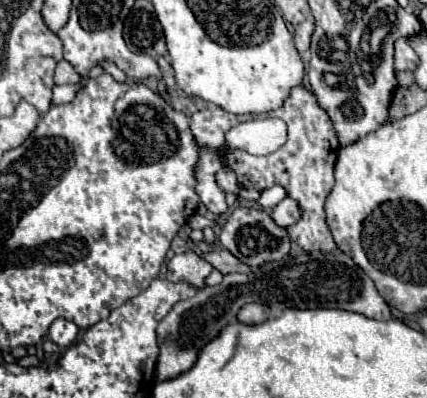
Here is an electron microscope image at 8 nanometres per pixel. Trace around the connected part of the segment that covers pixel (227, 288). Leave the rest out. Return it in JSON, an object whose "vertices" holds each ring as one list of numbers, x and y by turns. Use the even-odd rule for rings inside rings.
{"vertices":[[341,250,323,254,323,252,303,252,297,256,285,256,279,262,269,262,265,264,261,270,255,270,251,274,227,274,223,276,223,282,211,288,201,288,193,298,181,300,177,302,171,312,159,322,157,326,157,338,159,338,159,382,161,380,169,380,175,378,179,374,183,374,185,370,189,370,193,366,193,362,197,360,199,350,205,346,205,342,213,340,229,322,235,320,239,308,243,304,249,302,261,302,269,308,277,308,277,310,285,310,285,308,339,308,339,310,349,310,349,312,357,312,363,314,367,318,373,320,389,320,391,312,387,302,379,296,375,284,371,282,371,278,353,262,351,256,343,254]]}

